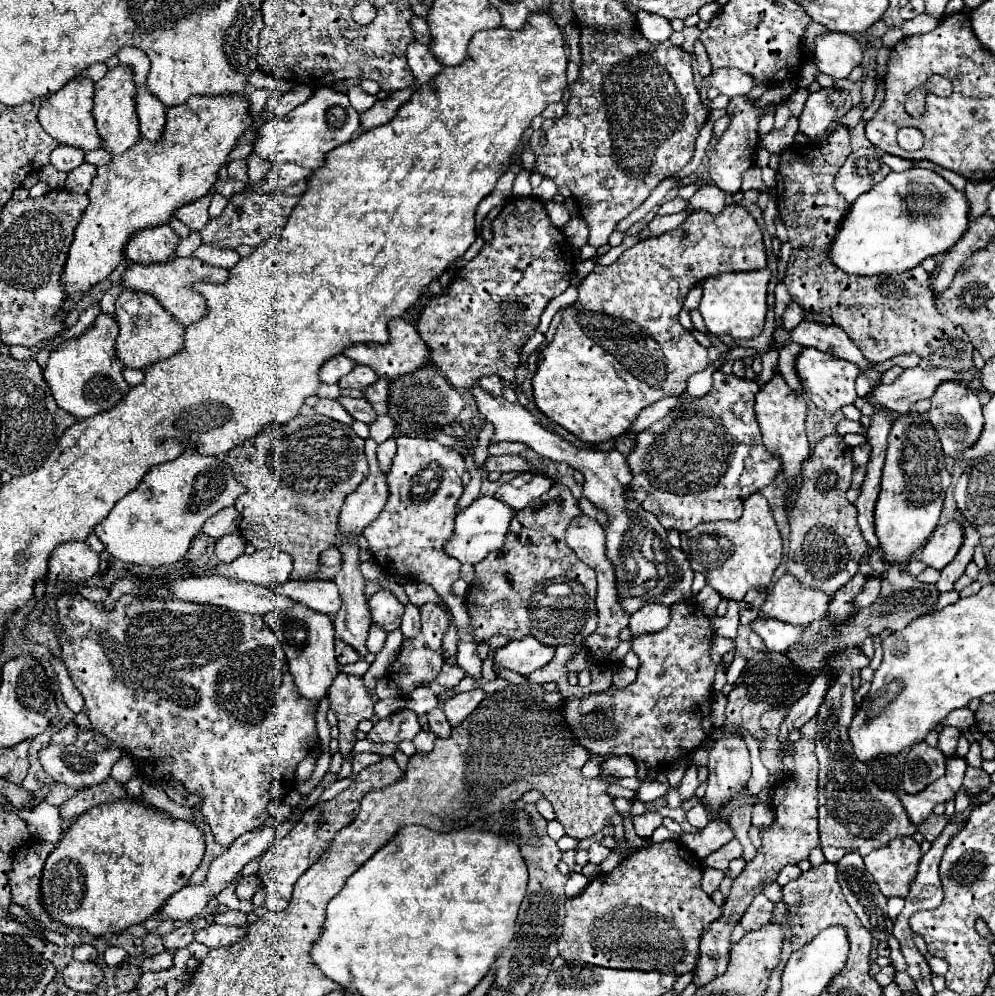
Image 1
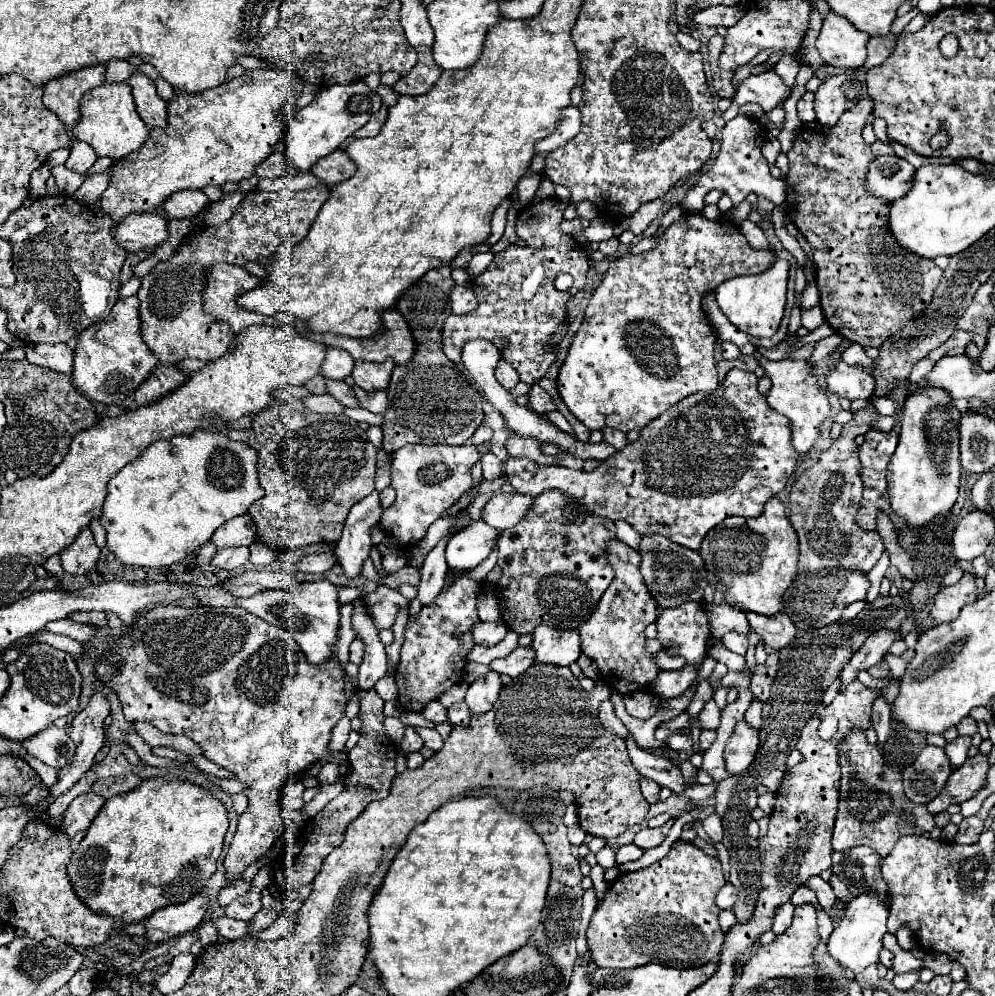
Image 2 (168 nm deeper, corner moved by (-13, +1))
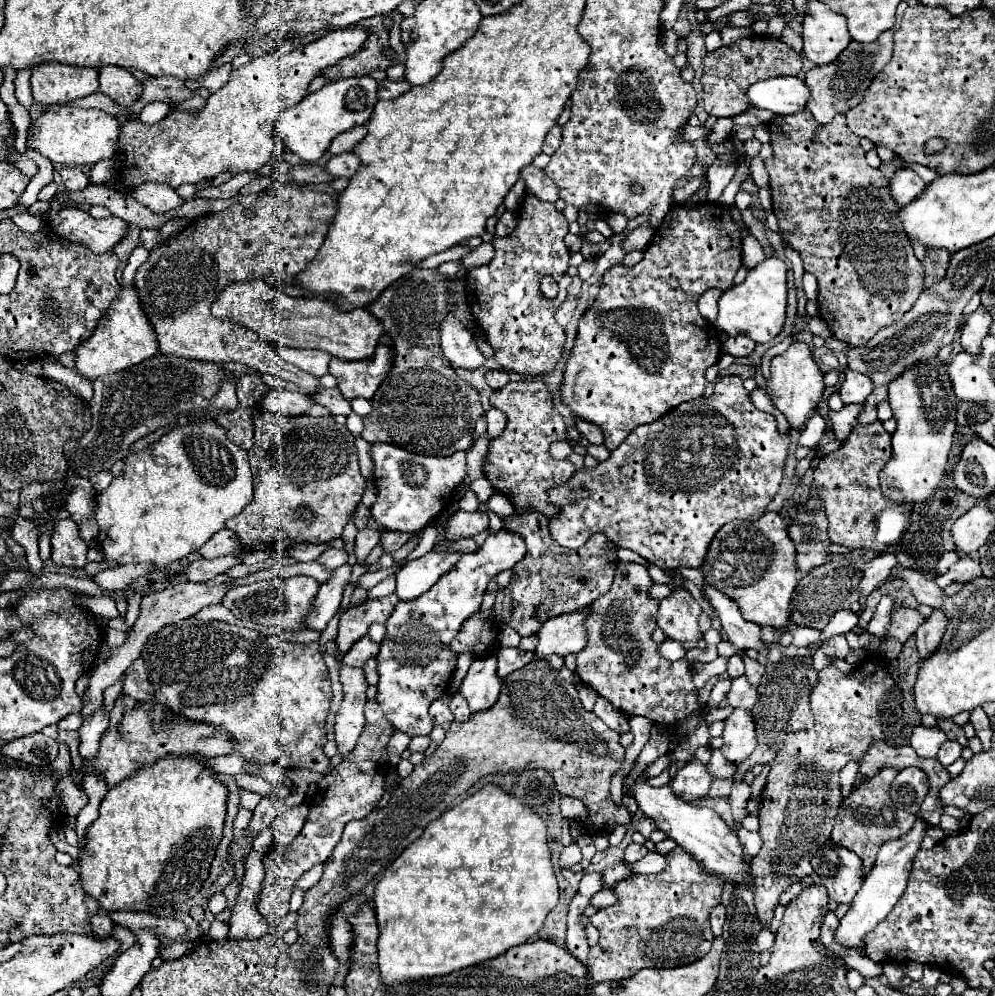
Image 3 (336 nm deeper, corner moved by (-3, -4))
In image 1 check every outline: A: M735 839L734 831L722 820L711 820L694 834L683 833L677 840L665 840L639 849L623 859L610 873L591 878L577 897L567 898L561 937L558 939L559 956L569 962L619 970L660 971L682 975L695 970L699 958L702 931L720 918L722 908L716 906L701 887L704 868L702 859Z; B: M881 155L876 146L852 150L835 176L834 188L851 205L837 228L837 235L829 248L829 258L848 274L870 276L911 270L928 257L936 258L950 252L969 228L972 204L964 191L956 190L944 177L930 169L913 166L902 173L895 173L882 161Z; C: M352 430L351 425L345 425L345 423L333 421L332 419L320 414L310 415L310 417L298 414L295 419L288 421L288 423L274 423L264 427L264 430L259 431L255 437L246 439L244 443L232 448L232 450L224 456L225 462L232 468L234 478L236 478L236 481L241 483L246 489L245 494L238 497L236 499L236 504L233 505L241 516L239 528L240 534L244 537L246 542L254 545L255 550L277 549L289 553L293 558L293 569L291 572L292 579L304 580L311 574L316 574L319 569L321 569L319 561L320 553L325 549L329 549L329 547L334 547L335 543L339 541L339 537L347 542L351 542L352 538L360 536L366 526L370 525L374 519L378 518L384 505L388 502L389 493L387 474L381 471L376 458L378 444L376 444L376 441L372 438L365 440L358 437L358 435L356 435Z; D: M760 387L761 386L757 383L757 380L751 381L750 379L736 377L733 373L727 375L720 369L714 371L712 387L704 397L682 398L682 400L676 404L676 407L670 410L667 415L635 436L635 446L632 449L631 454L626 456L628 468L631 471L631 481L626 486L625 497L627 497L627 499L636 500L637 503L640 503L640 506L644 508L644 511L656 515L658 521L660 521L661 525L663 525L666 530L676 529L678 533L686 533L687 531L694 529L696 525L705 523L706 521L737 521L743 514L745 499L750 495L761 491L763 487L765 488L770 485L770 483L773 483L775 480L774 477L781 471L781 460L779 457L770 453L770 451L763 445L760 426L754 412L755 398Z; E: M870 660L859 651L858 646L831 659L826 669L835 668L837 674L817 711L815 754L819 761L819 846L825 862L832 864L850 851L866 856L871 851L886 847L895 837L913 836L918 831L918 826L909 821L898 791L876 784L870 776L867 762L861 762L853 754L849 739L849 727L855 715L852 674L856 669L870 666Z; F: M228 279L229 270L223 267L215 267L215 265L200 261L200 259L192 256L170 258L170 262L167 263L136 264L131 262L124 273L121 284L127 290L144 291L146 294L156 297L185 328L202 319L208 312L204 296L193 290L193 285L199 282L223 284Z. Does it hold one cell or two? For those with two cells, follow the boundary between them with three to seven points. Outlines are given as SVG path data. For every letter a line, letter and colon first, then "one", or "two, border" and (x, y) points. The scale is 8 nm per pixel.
A: two, border (677, 839), (689, 848), (701, 859)
B: two, border (891, 171), (871, 187), (851, 203)
C: two, border (365, 440), (363, 451), (368, 464), (368, 473), (343, 500), (336, 521), (338, 537)
D: one
E: one
F: one

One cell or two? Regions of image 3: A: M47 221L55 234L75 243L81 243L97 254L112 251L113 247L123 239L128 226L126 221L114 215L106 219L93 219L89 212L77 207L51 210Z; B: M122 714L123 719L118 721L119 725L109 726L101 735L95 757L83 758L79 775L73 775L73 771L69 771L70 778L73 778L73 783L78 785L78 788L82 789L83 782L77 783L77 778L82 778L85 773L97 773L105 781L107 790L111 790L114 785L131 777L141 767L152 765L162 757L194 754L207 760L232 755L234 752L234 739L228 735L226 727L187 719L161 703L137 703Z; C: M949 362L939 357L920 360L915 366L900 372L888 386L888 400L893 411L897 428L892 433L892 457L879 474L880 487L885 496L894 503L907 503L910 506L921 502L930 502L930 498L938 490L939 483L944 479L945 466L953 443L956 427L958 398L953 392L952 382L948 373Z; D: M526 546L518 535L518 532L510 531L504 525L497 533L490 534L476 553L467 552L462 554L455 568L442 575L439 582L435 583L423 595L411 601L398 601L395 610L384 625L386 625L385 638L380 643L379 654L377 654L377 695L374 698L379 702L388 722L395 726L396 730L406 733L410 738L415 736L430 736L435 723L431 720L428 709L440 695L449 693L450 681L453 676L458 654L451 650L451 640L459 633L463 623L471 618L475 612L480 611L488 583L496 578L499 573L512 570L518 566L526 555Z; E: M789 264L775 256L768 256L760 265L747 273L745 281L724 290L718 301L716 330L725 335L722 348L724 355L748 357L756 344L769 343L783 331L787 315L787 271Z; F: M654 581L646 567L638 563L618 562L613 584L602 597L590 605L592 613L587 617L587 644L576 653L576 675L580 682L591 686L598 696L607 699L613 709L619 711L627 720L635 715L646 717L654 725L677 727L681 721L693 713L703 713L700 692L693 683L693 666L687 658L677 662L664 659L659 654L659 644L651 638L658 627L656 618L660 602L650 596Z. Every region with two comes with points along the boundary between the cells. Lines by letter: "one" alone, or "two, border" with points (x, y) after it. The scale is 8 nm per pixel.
A: one
B: one
C: one
D: one
E: two, border (725, 336), (742, 334), (756, 343)
F: one

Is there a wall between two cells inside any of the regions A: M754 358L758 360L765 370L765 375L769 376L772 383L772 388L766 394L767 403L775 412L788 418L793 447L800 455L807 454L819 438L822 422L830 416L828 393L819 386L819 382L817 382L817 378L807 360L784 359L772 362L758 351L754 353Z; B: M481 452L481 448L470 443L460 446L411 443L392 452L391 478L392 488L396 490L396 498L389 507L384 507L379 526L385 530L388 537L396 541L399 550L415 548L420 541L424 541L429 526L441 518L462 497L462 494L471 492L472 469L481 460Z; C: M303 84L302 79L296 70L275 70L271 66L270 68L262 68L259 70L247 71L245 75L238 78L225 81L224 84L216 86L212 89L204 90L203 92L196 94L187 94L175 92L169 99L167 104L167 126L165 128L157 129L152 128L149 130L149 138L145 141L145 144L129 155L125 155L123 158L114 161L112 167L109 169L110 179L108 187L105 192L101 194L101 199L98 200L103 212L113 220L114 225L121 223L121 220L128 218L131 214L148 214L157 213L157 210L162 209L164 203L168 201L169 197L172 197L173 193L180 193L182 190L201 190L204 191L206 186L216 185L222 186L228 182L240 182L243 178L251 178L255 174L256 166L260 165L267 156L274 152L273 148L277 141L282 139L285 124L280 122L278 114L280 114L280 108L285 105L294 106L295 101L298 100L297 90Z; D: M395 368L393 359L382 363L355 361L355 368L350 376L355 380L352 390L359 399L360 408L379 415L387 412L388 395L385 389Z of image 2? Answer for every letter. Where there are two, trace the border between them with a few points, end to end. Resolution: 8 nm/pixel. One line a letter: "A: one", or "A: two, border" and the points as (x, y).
A: one
B: one
C: one
D: two, border (355, 385), (365, 390), (384, 389)

